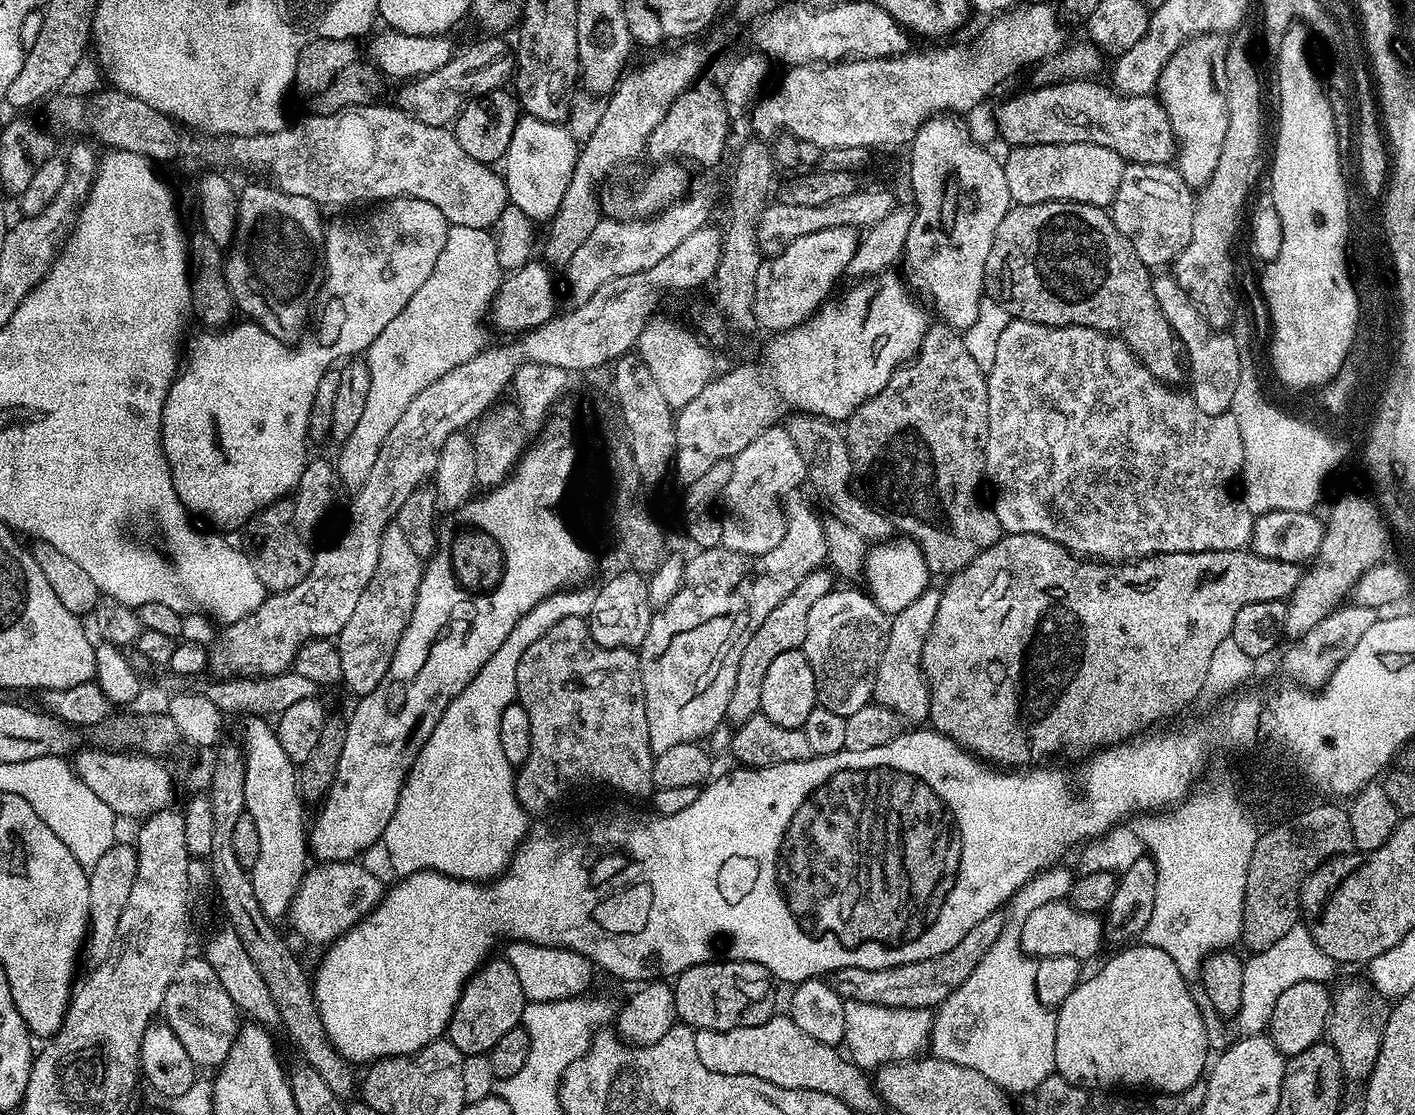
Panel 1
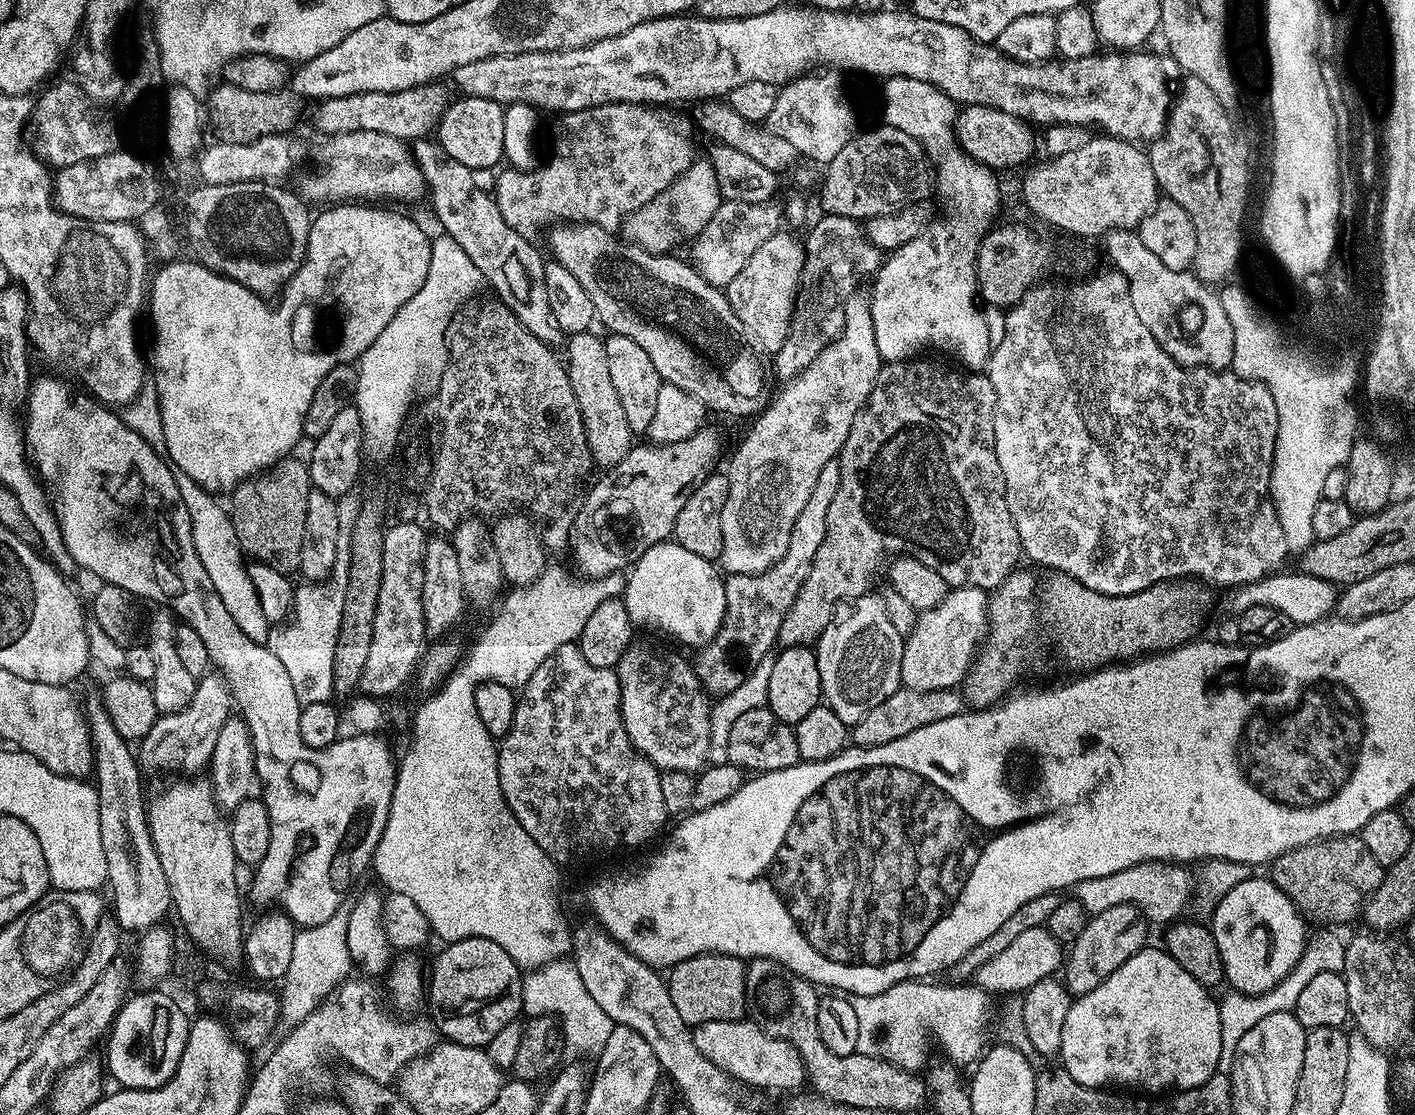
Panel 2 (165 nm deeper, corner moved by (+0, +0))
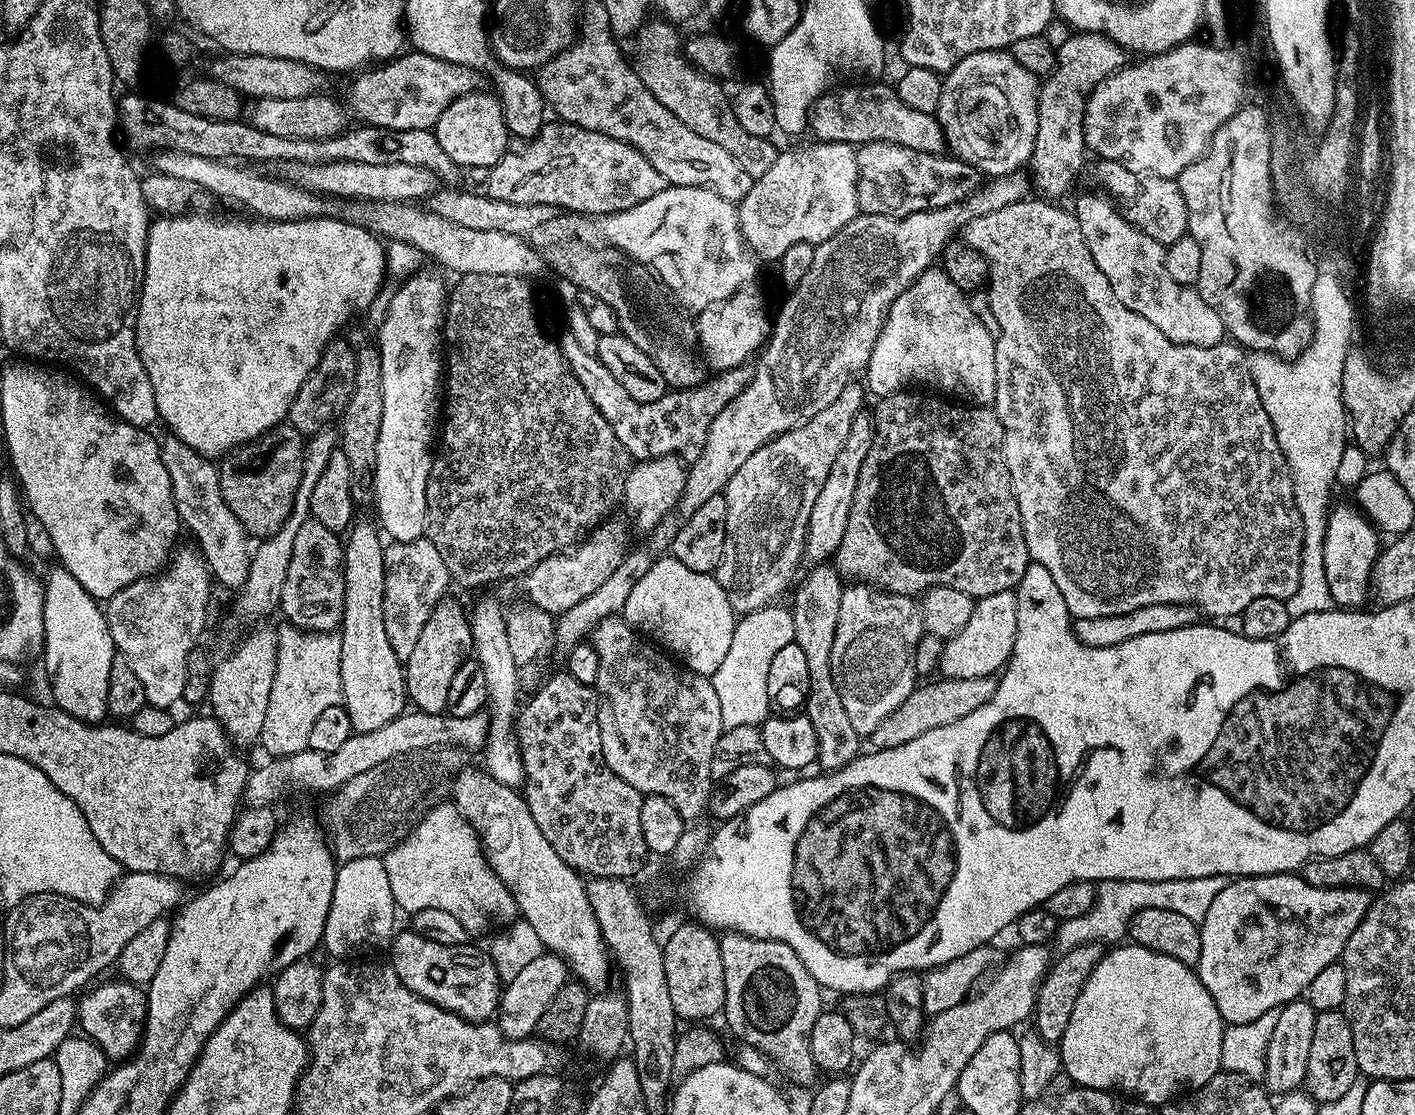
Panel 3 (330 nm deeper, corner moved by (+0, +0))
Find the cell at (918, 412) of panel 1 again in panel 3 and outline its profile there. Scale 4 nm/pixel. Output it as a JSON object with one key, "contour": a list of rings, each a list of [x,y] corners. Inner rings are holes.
{"contour":[[[901,390],[889,396],[879,397],[875,403],[876,412],[871,413],[874,438],[870,454],[866,454],[866,462],[862,462],[862,471],[858,474],[858,486],[854,486],[854,506],[850,506],[850,518],[846,518],[846,534],[842,534],[842,542],[834,557],[837,571],[845,581],[870,584],[899,596],[915,597],[917,594],[927,592],[929,588],[937,588],[939,584],[950,586],[954,590],[962,590],[973,598],[1013,591],[1022,574],[1026,574],[1030,557],[1022,530],[1018,502],[1014,498],[1010,474],[1006,470],[1004,461],[1004,427],[995,407],[961,406],[951,399],[941,398],[936,394],[925,394],[920,390]]]}

